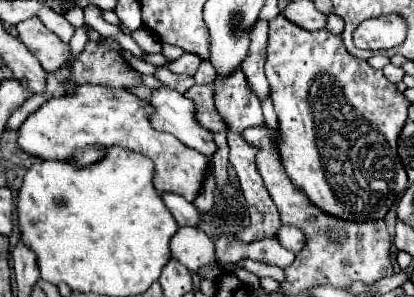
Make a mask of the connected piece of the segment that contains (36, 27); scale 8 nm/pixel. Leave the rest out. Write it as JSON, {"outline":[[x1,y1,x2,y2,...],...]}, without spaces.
{"outline":[[36,16,18,22,16,32,22,44,40,60,46,72,56,72,58,68,68,64,70,58,68,44,64,44,56,34,48,32,46,26]]}

